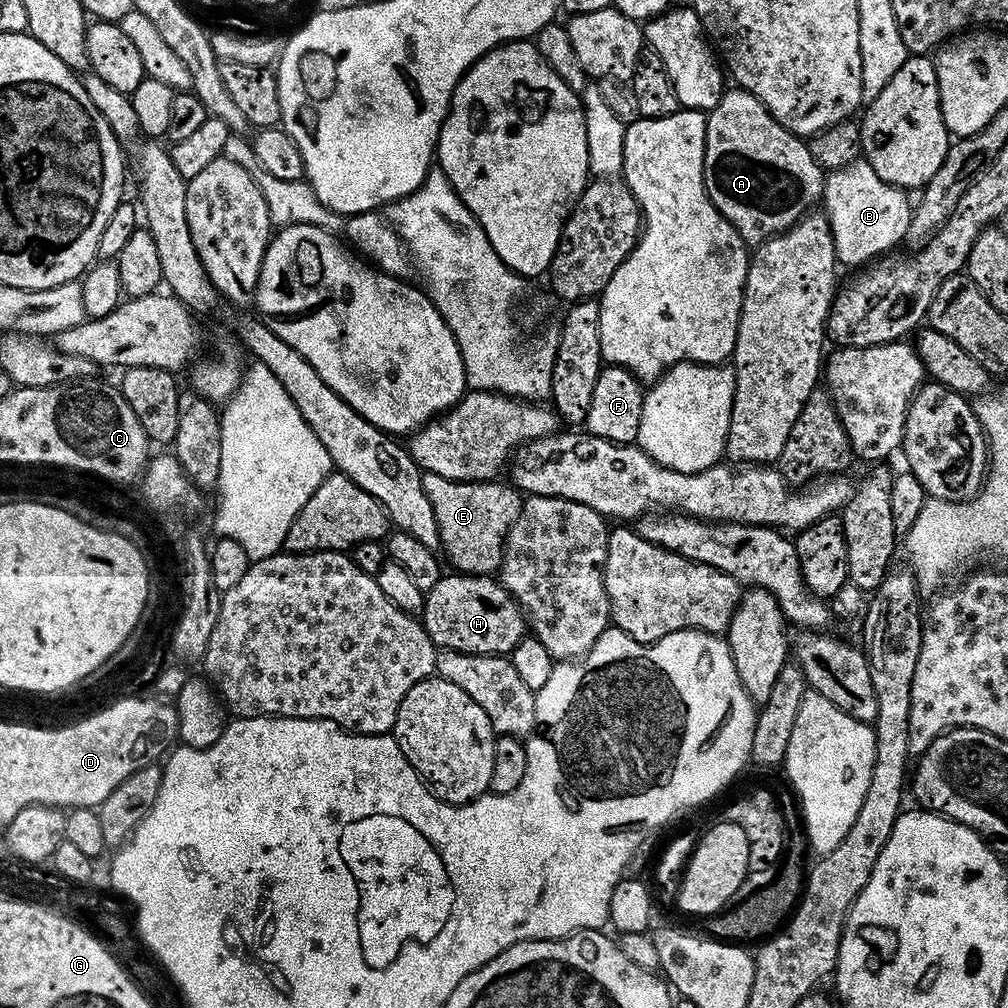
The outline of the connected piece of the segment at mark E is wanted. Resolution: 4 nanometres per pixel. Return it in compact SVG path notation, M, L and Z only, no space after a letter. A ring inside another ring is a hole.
M428 474L423 477L424 493L430 498L431 515L436 516L440 540L460 574L484 574L488 559L503 549L508 529L520 517L522 496L515 487L503 488L495 483L460 483L444 476Z

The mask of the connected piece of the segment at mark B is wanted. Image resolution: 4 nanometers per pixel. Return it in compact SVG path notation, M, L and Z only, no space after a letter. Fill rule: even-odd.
M857 162L833 171L826 180L826 201L828 209L826 215L832 226L832 237L836 243L836 258L841 265L844 264L851 270L860 270L881 258L887 257L914 228L914 208L908 205L908 200L903 191L892 185L882 182L878 174L867 162Z

